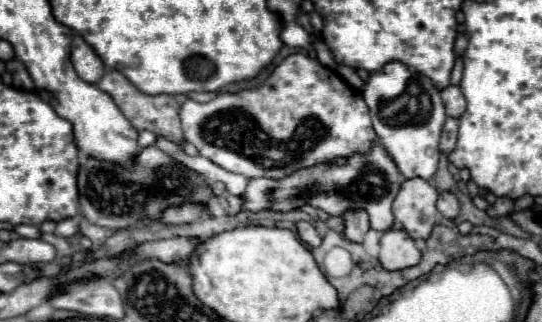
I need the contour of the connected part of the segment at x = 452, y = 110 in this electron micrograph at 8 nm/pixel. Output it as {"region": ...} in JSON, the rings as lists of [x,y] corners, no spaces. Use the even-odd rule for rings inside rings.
{"region":[[[447,86],[441,90],[441,98],[443,98],[443,104],[445,104],[445,112],[447,116],[453,116],[453,118],[459,118],[465,110],[465,96],[461,92],[459,86]]]}

